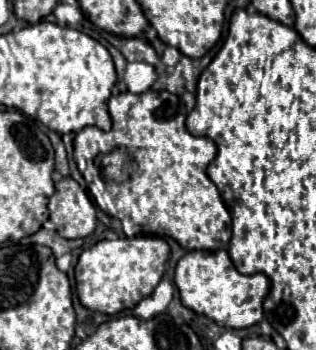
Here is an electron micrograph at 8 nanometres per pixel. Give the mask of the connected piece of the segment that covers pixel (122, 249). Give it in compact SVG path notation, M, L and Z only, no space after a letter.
M158 236L100 240L80 254L80 260L74 268L76 292L82 306L110 316L132 310L142 298L154 292L164 274L164 262L168 256L170 246L164 238Z

